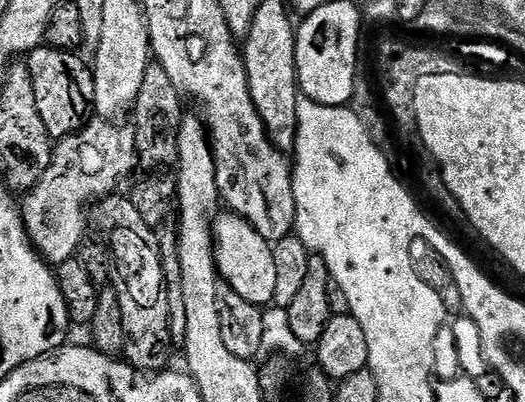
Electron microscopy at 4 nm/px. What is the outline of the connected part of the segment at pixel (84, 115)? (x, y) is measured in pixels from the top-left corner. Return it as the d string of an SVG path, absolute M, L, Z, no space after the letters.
M43 46L29 53L24 60L32 74L32 87L36 90L36 106L40 110L40 118L48 130L50 139L55 142L85 128L95 115L94 70L80 57L81 55L73 52L61 52L58 48Z

